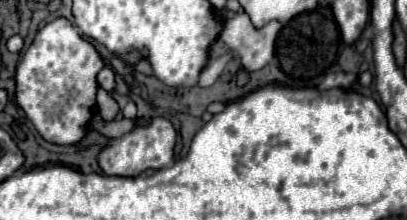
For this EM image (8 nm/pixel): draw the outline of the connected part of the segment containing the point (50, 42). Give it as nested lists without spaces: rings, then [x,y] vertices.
[[[60,17],[44,25],[24,53],[16,71],[16,103],[48,143],[72,145],[86,135],[92,107],[96,107],[96,73],[102,67],[94,45]]]

